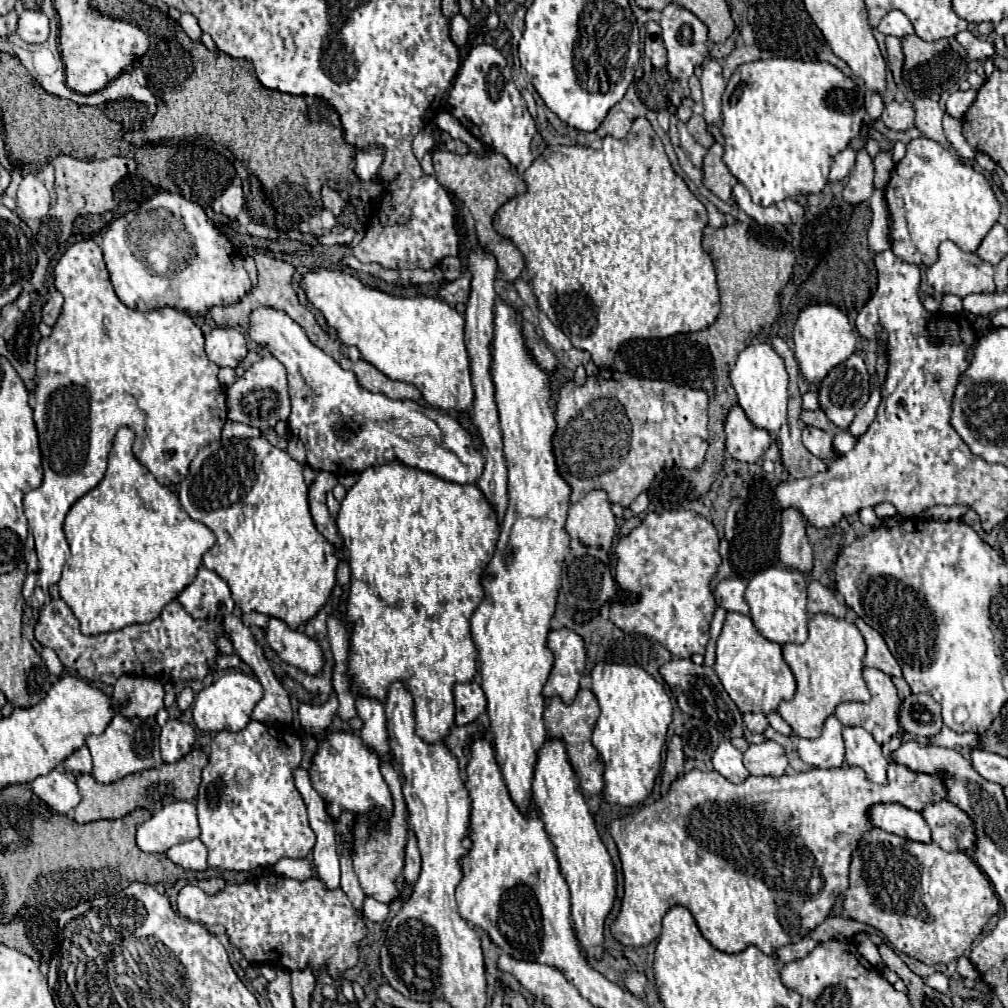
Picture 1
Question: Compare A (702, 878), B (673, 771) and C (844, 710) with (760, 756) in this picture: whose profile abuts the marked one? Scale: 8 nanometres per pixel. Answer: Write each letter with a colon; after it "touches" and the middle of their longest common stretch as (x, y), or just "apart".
A: touches (767, 774)
B: apart
C: apart

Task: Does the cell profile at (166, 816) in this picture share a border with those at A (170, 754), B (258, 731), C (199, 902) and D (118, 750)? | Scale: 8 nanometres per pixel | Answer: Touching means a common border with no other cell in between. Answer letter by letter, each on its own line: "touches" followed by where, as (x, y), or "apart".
A: apart
B: touches (197, 819)
C: apart
D: apart

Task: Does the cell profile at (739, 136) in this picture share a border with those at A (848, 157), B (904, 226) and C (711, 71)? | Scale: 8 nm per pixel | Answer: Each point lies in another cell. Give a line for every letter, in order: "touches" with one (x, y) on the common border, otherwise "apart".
A: touches (832, 162)
B: apart
C: touches (721, 104)

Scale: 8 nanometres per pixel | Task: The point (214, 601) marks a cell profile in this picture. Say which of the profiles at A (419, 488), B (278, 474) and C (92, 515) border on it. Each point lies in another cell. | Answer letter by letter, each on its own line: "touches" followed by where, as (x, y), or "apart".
A: apart
B: touches (224, 582)
C: touches (190, 583)

